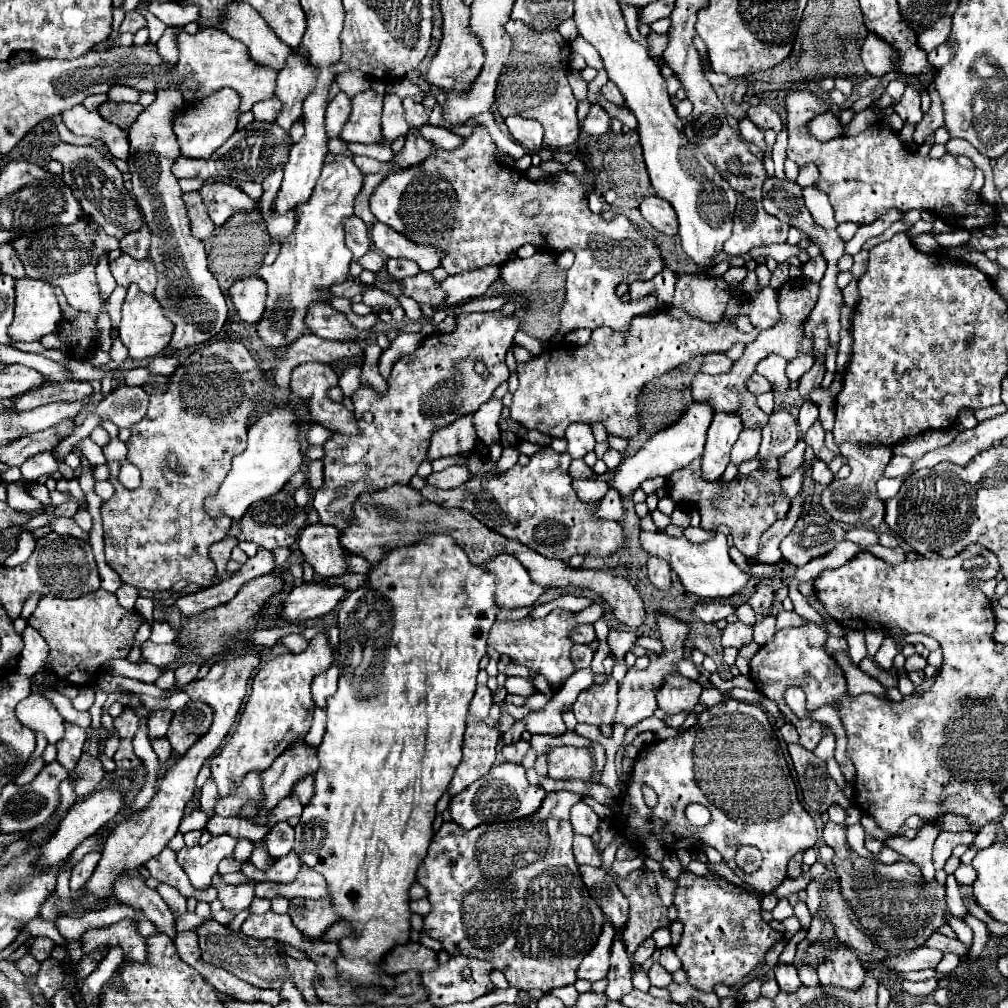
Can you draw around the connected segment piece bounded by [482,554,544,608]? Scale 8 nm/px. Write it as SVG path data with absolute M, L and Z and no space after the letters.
M498 556L482 568L496 576L496 604L500 608L532 606L544 592L542 586L530 580L528 570L514 556Z

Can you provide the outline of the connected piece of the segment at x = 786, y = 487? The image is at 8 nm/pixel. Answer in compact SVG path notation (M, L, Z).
M796 468L788 478L782 478L782 492L786 498L792 500L802 490L802 478L804 478L804 468Z

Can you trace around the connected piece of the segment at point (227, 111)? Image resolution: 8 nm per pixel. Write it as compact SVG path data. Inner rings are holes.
M222 88L202 98L202 102L196 102L194 106L186 106L182 114L176 116L174 124L174 132L180 144L180 154L186 158L210 158L212 152L218 150L236 132L240 116L238 106L240 106L240 96L238 92L232 92L232 88Z

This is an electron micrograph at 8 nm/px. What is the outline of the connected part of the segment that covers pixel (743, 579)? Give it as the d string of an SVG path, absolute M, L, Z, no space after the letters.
M642 530L640 532L640 544L642 544L642 548L650 556L656 556L656 558L666 560L670 564L670 568L682 580L684 588L688 592L700 596L700 598L706 598L706 600L712 600L712 598L714 600L718 600L718 598L730 598L740 588L744 588L746 582L748 582L748 576L730 560L726 536L722 532L716 532L710 540L702 542L702 544L692 544L684 536L672 538L668 534Z

